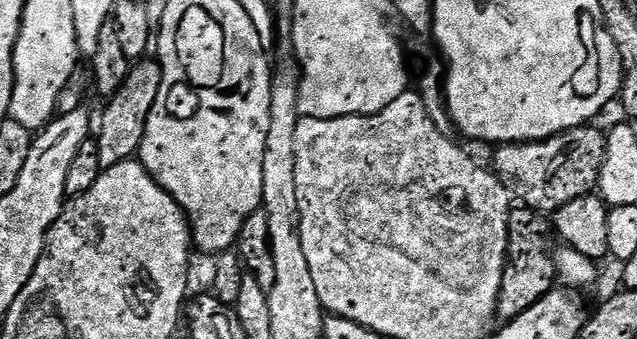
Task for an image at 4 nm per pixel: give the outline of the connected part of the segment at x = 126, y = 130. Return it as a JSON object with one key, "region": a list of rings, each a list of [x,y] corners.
{"region":[[[138,59],[126,74],[126,82],[122,82],[122,90],[107,101],[108,104],[98,116],[98,131],[94,139],[98,146],[98,158],[101,169],[114,166],[123,160],[133,159],[142,146],[142,138],[146,134],[146,122],[150,118],[150,110],[154,110],[154,102],[158,98],[158,90],[162,90],[162,70],[159,59]]]}

